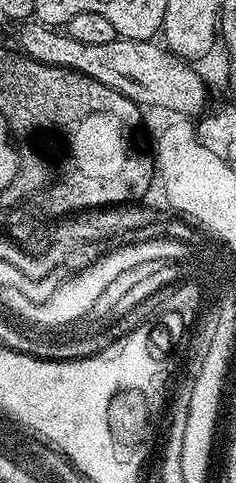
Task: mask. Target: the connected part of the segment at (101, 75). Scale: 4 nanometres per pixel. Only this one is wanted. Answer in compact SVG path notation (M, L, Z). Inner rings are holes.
M22 21L17 27L16 47L22 54L44 65L56 65L84 73L92 77L92 81L100 81L100 85L116 89L143 109L159 107L162 111L175 111L178 115L193 117L201 116L207 110L206 83L198 76L194 68L197 66L173 55L161 42L119 37L108 41L108 45L88 45L45 23Z

